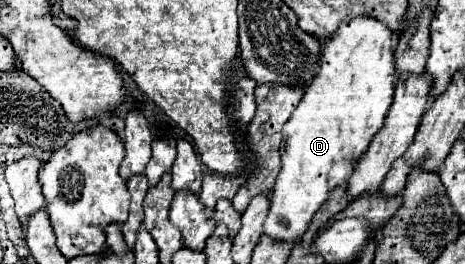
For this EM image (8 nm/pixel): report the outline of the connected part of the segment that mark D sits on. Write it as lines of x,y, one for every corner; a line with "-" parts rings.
357,16
353,20
343,22
329,42
323,46
319,58
319,72
313,78
311,86
303,94
299,106
295,108
289,122
283,126
283,144
281,144
281,172
277,176
273,194
271,194
271,210
263,224
263,232
277,240
293,240
301,238
307,232
307,226
321,204
327,200
329,192
343,184
359,156
367,150
375,132
383,126
387,110
393,102
393,88
397,80
395,58
393,52
397,48
397,34
389,30
383,22
373,16

